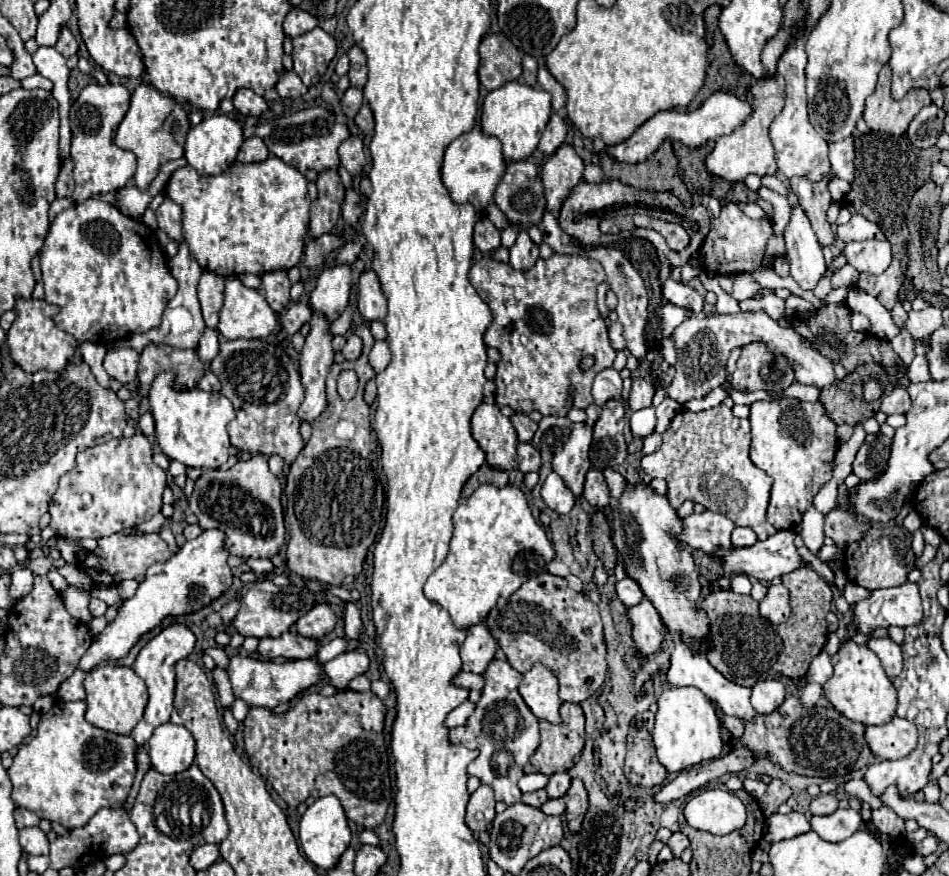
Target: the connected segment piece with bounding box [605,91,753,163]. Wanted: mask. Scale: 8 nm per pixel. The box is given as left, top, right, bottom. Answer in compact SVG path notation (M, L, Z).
M717 91L711 97L705 99L705 103L691 111L691 113L677 113L677 111L659 111L655 117L651 117L649 121L645 121L627 141L605 149L613 159L617 161L625 161L625 163L639 163L645 161L663 141L671 139L671 141L681 141L687 147L701 147L705 141L709 139L717 139L723 135L731 135L737 127L741 127L749 117L751 117L753 109L751 103L745 97L735 97L731 93L723 93Z

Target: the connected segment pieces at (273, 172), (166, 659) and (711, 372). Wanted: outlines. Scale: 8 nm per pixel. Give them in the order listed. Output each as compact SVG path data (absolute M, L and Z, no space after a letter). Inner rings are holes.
M271 155L267 161L255 165L237 163L213 177L199 175L191 165L185 165L171 173L165 193L169 195L169 199L173 199L177 205L183 207L183 219L181 219L183 239L187 241L191 255L197 259L201 269L229 277L233 273L263 275L275 269L287 271L299 265L299 259L305 249L305 235L309 229L311 199L307 195L305 175L295 167L283 163L279 157Z
M169 623L165 629L161 629L159 635L155 635L137 655L133 663L133 671L145 681L149 689L149 703L145 707L143 719L135 725L131 737L137 745L145 745L153 733L153 729L161 723L169 721L169 715L173 711L173 691L175 691L175 663L179 659L185 659L195 645L195 635L185 623Z
M739 311L731 315L713 315L713 317L687 317L675 331L675 351L677 351L677 365L675 365L675 377L667 391L669 397L673 397L679 403L687 403L689 399L701 399L719 385L723 385L727 377L727 359L731 349L743 347L751 341L763 341L769 349L775 349L775 353L787 355L791 361L791 367L795 369L797 383L813 385L817 389L831 387L835 381L833 365L811 349L801 335L797 335L793 329L783 329L775 319L771 319L765 311Z

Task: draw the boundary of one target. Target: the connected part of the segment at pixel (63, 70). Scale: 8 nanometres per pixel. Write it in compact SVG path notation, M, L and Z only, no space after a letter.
M39 47L33 55L33 63L37 71L53 81L53 97L59 101L59 113L61 113L61 141L59 141L59 163L63 163L69 155L71 145L71 127L69 127L69 91L67 91L67 79L69 79L69 67L67 59L55 49L55 47Z

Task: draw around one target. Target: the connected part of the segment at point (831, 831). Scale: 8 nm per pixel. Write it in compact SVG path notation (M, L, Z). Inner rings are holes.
M837 809L831 815L813 815L811 817L811 829L823 837L825 841L831 843L839 843L847 837L851 837L851 833L855 833L861 825L861 815L853 809Z

